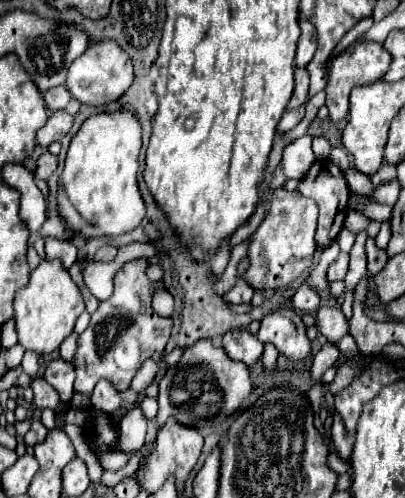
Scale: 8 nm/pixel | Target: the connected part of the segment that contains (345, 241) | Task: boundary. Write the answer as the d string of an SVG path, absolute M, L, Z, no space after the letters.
M344 228L339 233L338 237L336 238L336 241L342 252L350 252L355 242L355 238L356 238L356 234Z

